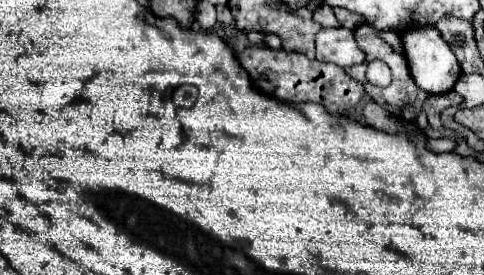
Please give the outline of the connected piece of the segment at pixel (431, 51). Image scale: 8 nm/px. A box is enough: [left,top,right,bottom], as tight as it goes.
[403,27,461,91]

